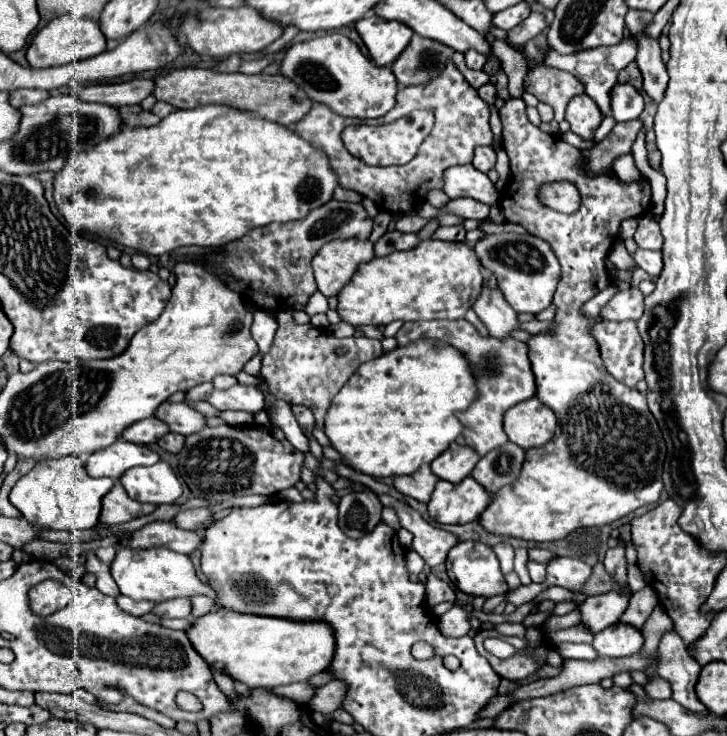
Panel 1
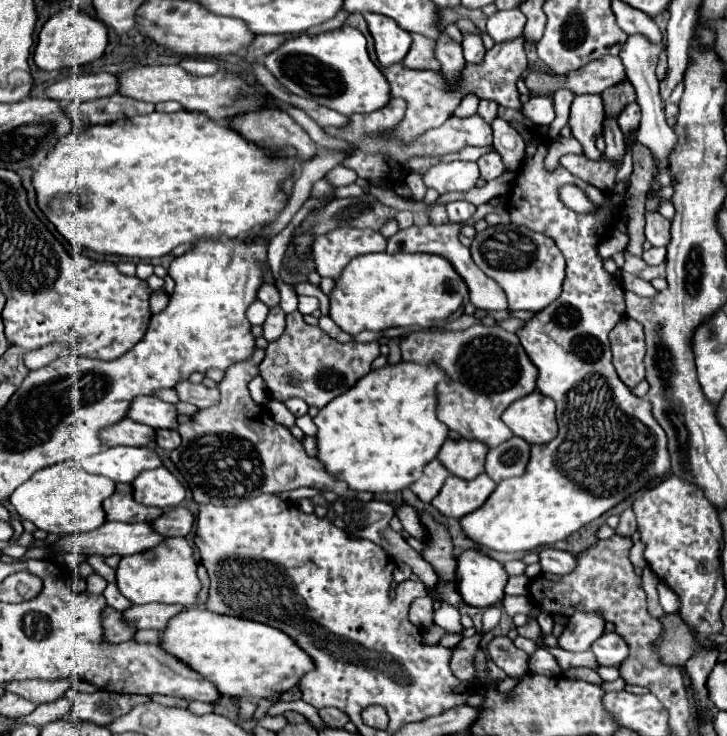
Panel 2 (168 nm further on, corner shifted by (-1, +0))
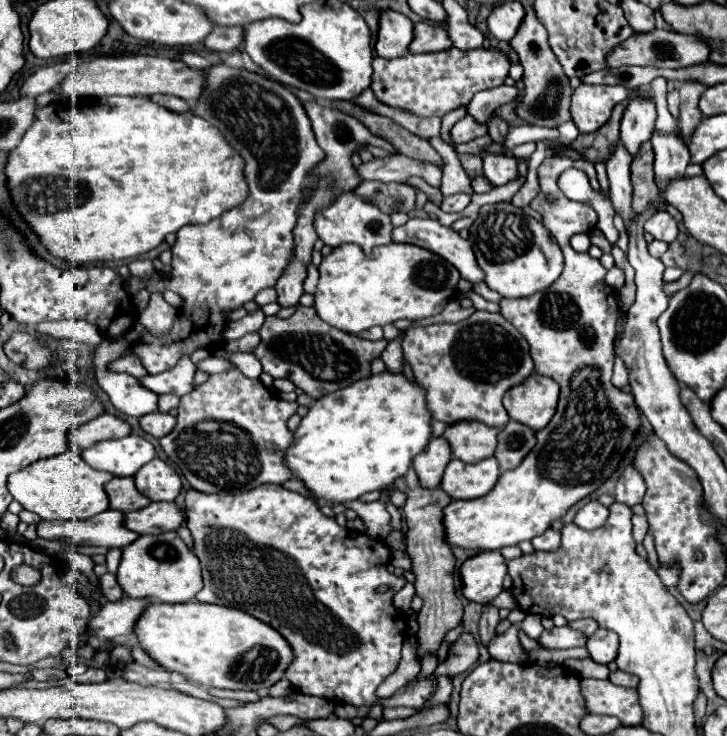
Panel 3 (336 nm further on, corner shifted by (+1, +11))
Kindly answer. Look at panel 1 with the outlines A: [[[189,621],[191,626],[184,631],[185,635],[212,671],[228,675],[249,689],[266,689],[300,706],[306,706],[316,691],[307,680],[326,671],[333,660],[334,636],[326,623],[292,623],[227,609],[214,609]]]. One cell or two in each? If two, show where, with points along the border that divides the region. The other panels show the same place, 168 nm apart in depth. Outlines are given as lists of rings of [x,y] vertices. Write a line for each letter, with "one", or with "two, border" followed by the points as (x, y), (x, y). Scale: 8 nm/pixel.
A: two, border (306, 682), (291, 682), (266, 689)

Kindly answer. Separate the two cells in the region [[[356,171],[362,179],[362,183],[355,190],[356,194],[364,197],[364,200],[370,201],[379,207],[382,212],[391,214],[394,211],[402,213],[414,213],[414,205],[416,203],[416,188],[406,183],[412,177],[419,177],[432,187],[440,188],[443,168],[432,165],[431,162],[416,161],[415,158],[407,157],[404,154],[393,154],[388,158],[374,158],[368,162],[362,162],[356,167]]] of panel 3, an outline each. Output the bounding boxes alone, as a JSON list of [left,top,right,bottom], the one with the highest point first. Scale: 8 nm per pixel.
[[356,154,443,188],[355,180,416,215]]

